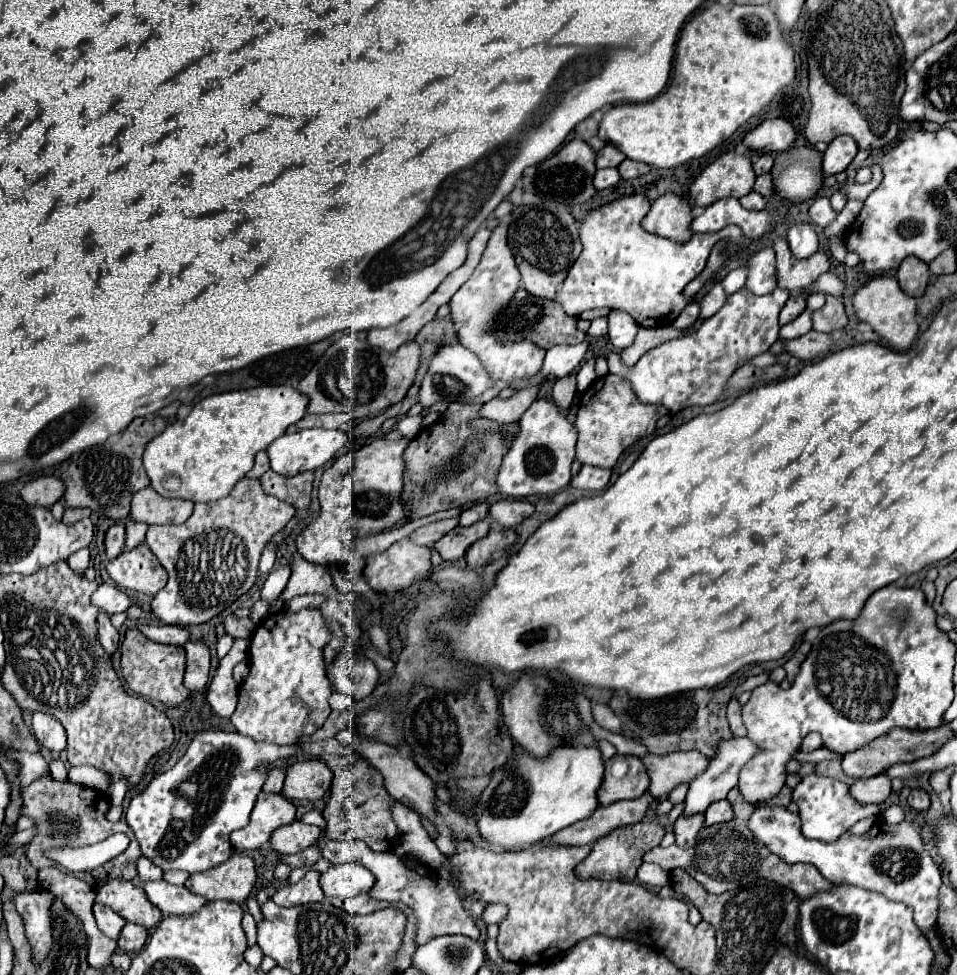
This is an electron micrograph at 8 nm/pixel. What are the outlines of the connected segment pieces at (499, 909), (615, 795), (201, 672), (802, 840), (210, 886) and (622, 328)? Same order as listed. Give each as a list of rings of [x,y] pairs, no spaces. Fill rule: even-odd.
[[[489,904],[483,910],[483,914],[481,914],[481,918],[483,918],[485,924],[499,924],[499,920],[503,916],[505,916],[505,906],[501,906],[501,904]]]
[[[613,756],[605,762],[605,778],[597,790],[601,806],[609,806],[617,800],[639,798],[649,788],[649,776],[643,762],[637,756]],[[613,764],[625,764],[625,774],[615,774]]]
[[[189,640],[185,644],[187,650],[187,670],[185,670],[185,686],[189,690],[199,690],[207,684],[209,678],[209,648],[199,640]]]
[[[757,806],[747,822],[749,830],[761,840],[771,854],[787,864],[807,862],[833,884],[855,884],[885,894],[889,900],[905,902],[914,912],[914,921],[921,932],[929,930],[937,920],[937,894],[941,886],[941,870],[931,860],[919,832],[909,822],[875,824],[867,834],[855,836],[845,832],[837,842],[825,844],[809,840],[801,834],[799,814],[781,806]]]
[[[231,854],[229,860],[205,872],[191,874],[185,888],[207,900],[231,900],[243,904],[255,888],[255,862],[247,854]]]
[[[611,312],[607,318],[609,318],[609,332],[607,332],[609,342],[617,350],[627,348],[635,340],[635,334],[639,330],[637,322],[633,322],[633,318],[629,318],[629,314],[625,312]]]

